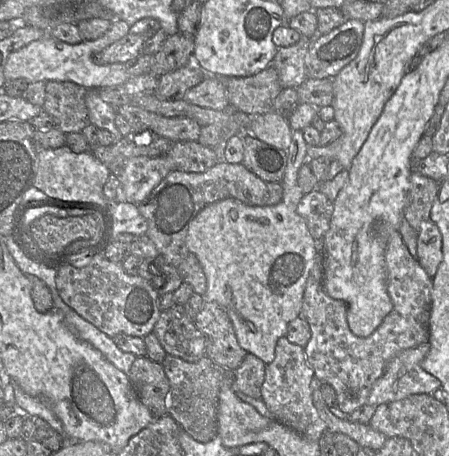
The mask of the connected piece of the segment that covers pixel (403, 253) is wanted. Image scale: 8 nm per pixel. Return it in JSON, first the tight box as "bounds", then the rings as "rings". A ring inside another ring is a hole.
{"bounds":[301,227,432,415],"rings":[[[392,227],[379,229],[385,229],[387,292],[393,309],[369,337],[357,337],[351,332],[345,302],[331,298],[324,290],[321,249],[307,279],[303,296],[301,317],[307,321],[311,330],[311,338],[304,347],[307,363],[313,369],[316,381],[329,384],[335,390],[338,407],[347,415],[367,404],[374,382],[382,376],[386,365],[393,358],[404,350],[429,341],[432,278],[412,257],[399,230]]]}

